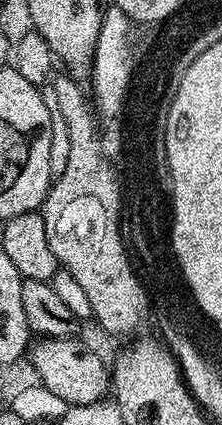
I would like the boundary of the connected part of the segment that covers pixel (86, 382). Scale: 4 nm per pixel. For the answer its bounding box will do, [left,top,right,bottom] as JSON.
[31,336,111,406]

